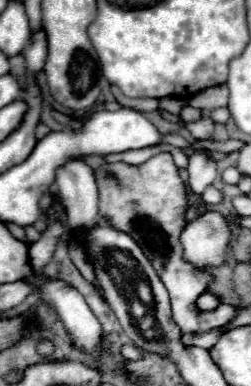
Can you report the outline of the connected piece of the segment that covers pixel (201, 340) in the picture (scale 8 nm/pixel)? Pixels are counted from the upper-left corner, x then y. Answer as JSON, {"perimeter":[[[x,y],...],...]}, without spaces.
{"perimeter":[[[211,330],[202,335],[183,334],[181,342],[186,346],[199,346],[209,350],[217,342],[219,334],[221,334],[221,330]]]}

